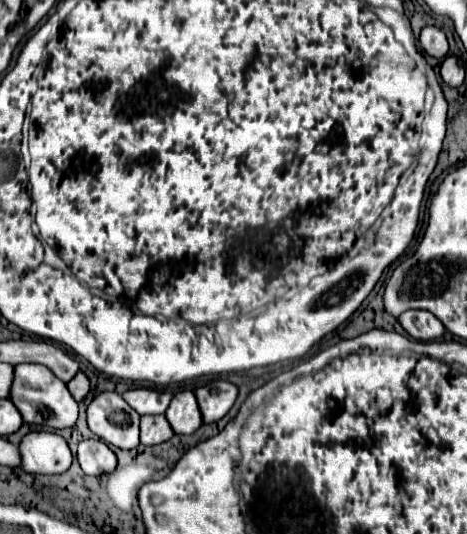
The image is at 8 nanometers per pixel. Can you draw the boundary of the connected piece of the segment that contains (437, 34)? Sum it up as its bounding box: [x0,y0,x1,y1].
[419,25,449,57]

